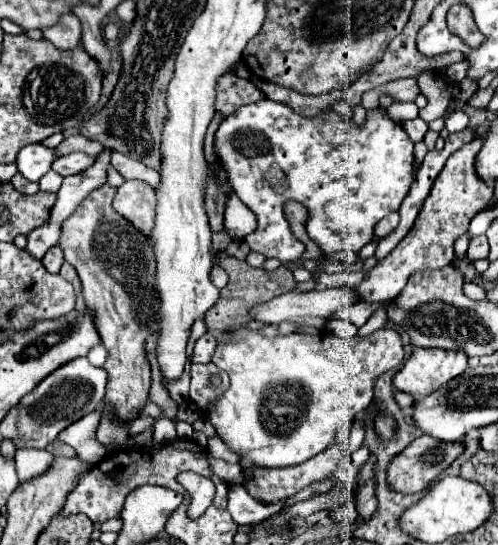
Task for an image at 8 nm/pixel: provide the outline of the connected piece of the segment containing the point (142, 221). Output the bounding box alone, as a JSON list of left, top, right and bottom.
[112,181,156,237]

